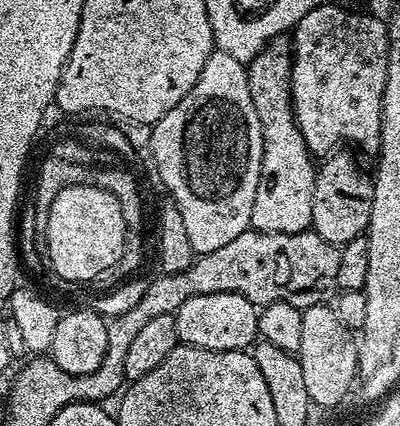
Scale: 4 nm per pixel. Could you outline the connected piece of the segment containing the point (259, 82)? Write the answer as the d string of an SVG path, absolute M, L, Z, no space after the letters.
M287 35L274 37L246 67L250 82L250 102L254 102L254 110L258 113L258 122L262 126L262 170L258 178L258 194L254 194L252 228L258 232L282 234L307 232L312 227L312 199L317 165L313 153L308 151L302 138L302 130L296 124L296 115L292 109L291 39Z

